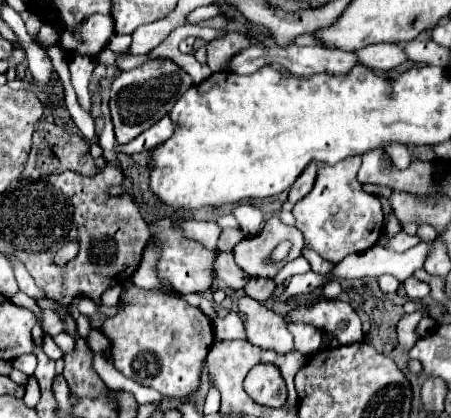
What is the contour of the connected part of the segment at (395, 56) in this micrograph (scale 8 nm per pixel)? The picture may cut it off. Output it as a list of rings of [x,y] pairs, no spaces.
[[[394,43],[370,45],[370,47],[364,47],[362,51],[354,51],[354,53],[362,65],[368,65],[376,71],[388,71],[388,69],[398,67],[408,61],[402,51],[402,45],[394,45]]]

